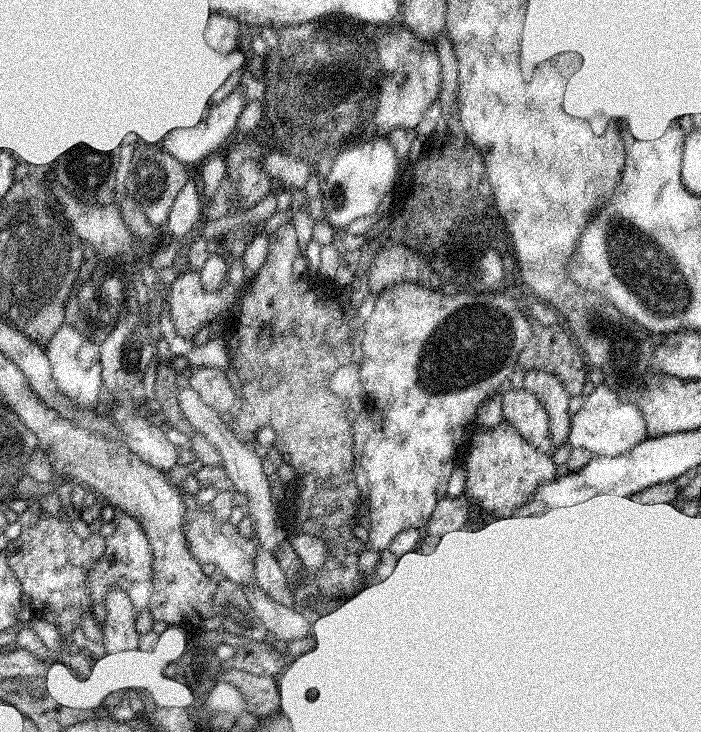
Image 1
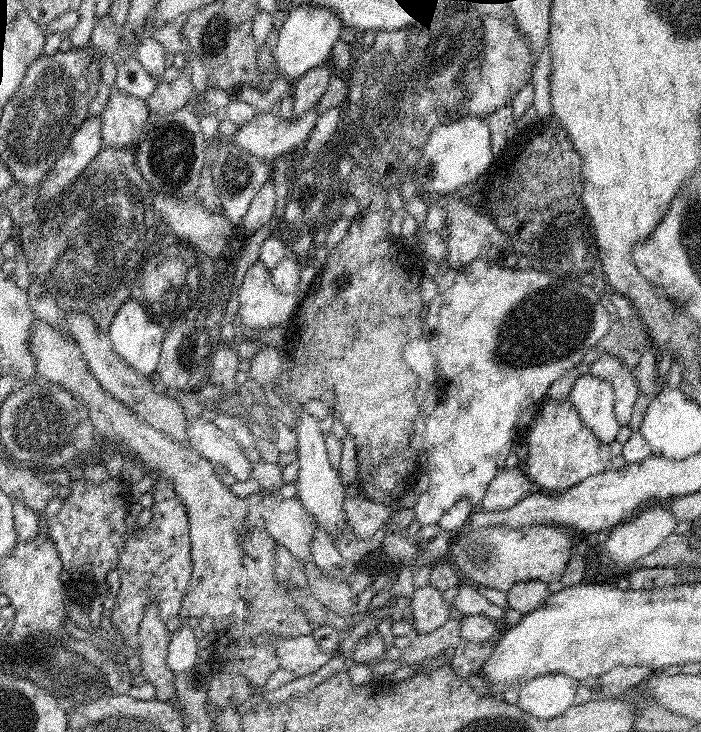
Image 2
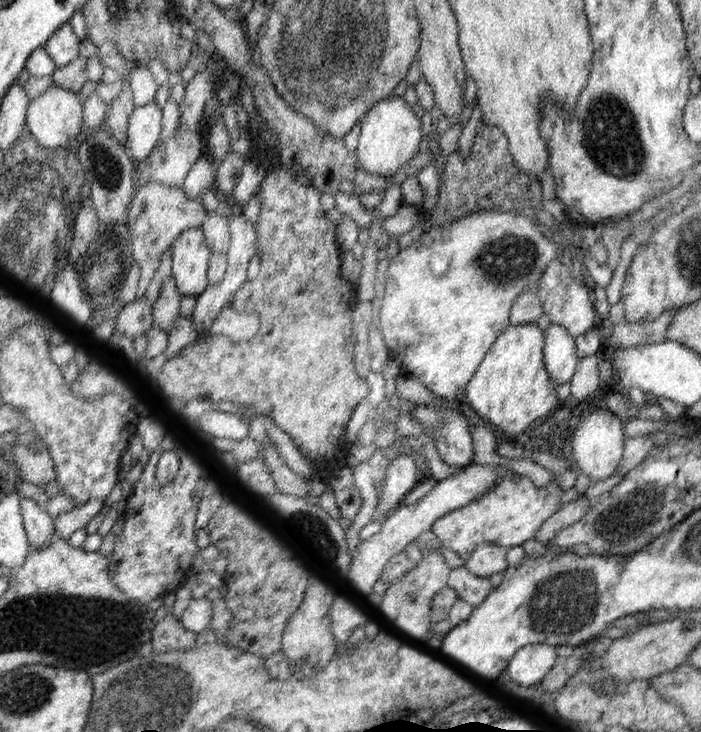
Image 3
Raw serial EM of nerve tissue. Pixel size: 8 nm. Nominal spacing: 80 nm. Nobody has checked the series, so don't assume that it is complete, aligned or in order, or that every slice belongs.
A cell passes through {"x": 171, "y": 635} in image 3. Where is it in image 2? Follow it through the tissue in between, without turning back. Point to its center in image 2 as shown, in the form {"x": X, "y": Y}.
{"x": 155, "y": 639}

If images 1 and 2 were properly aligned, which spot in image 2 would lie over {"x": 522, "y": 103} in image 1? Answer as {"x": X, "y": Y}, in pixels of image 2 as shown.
{"x": 621, "y": 93}

